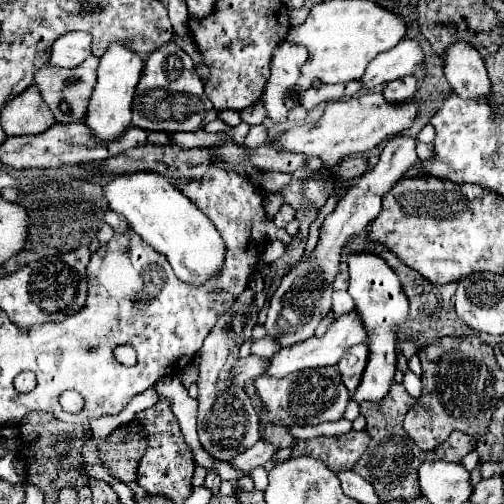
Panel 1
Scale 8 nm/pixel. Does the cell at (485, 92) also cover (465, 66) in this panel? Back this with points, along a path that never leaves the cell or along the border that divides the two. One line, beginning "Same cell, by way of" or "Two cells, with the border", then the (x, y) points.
Same cell, by way of (476, 79)

